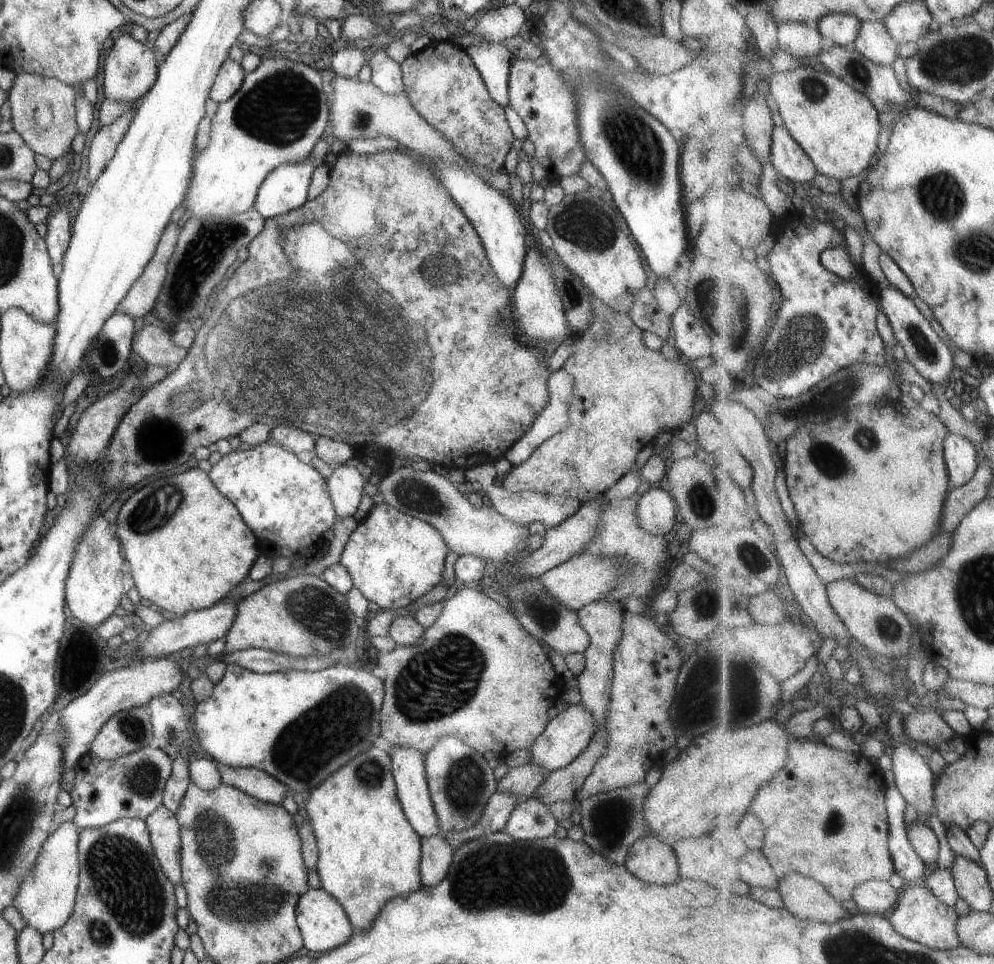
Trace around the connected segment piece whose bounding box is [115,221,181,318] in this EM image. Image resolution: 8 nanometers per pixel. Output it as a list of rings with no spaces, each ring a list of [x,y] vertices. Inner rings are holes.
[[[168,221],[151,260],[145,265],[141,276],[138,276],[129,287],[115,313],[127,313],[129,316],[137,318],[154,308],[155,299],[165,278],[165,264],[167,264],[169,256],[173,254],[180,227],[180,222]]]

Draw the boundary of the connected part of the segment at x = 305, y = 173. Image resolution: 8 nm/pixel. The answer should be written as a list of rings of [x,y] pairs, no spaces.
[[[309,155],[303,162],[283,163],[276,166],[259,185],[252,209],[264,219],[268,219],[299,208],[307,201],[309,179],[314,168]]]

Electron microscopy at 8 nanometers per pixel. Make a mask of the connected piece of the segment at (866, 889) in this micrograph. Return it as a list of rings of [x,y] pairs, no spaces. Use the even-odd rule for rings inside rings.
[[[881,879],[861,883],[854,892],[856,907],[863,913],[888,916],[897,906],[898,900],[897,889]]]

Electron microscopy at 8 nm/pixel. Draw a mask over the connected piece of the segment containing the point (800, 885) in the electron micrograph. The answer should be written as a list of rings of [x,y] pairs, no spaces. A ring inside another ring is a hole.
[[[793,873],[781,879],[778,891],[785,907],[799,918],[832,925],[851,917],[817,879],[804,874]]]

